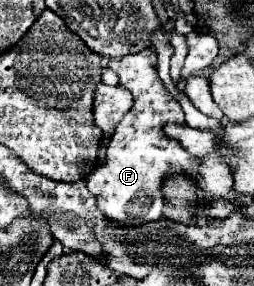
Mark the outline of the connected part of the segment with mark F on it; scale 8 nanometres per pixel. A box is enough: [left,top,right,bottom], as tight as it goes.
[86,48,238,226]

